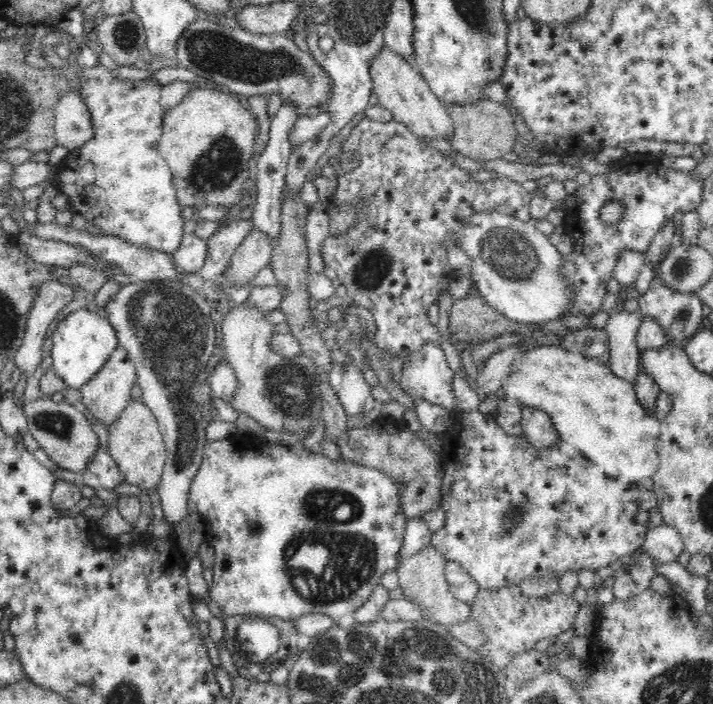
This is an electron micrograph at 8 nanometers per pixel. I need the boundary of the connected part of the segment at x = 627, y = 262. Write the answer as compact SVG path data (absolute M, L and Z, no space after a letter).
M626 249L619 254L616 266L613 270L613 277L620 283L619 300L628 300L640 295L634 289L634 282L644 266L644 253Z

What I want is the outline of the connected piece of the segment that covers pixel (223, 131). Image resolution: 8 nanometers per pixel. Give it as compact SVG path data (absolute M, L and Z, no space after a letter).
M207 87L191 90L180 104L168 110L157 149L172 171L172 183L175 184L177 200L183 209L195 211L205 206L222 206L228 209L240 204L245 195L243 186L248 180L248 162L253 154L258 127L256 116L244 100Z

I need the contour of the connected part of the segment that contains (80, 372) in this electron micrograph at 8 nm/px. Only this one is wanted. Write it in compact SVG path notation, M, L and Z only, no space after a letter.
M81 307L58 321L51 338L52 366L66 386L76 390L80 390L92 376L96 376L96 372L100 372L100 368L119 346L116 329L112 323L87 307Z

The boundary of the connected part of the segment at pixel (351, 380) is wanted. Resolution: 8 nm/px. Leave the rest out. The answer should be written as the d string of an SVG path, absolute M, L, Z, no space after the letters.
M348 360L345 364L345 371L342 375L341 387L338 395L338 402L344 407L346 416L366 414L376 405L372 397L372 389L364 379L362 370L356 368Z

